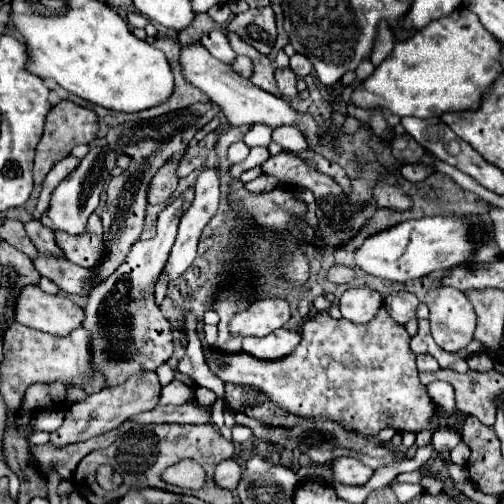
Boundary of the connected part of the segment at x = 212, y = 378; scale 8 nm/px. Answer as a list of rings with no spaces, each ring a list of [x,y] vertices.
[[[189,334],[189,346],[185,350],[183,360],[177,364],[177,370],[191,376],[199,386],[213,390],[219,398],[226,400],[225,382],[217,380],[217,376],[211,374],[207,364],[203,362],[203,348],[197,334]]]

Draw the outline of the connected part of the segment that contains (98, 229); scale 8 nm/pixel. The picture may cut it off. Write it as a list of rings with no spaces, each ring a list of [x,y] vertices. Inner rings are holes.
[[[93,214],[89,218],[89,226],[87,226],[87,234],[83,236],[69,236],[63,232],[55,234],[59,248],[65,252],[65,256],[75,262],[81,264],[83,268],[97,268],[103,262],[103,256],[107,256],[107,248],[103,248],[103,226],[101,226],[101,218],[97,214]]]

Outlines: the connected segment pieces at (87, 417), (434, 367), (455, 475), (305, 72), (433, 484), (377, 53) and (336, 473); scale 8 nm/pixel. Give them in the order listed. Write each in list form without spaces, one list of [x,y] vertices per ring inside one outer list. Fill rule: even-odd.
[[[143,372],[139,376],[131,376],[131,380],[127,380],[121,386],[91,394],[85,400],[75,402],[73,406],[67,408],[67,416],[65,416],[63,426],[59,430],[51,432],[51,442],[59,444],[59,446],[83,442],[83,440],[89,440],[93,436],[105,434],[113,428],[119,428],[125,420],[129,420],[141,412],[153,410],[159,404],[159,392],[161,392],[161,384],[157,378],[157,372]]]
[[[428,354],[417,355],[416,365],[419,371],[435,372],[440,368],[438,362]]]
[[[457,464],[450,465],[448,469],[449,477],[458,483],[470,483],[471,480],[469,478],[468,470],[464,466],[460,466]]]
[[[295,54],[295,56],[291,56],[289,66],[291,66],[291,70],[297,74],[297,78],[307,78],[307,76],[313,72],[311,62],[309,62],[303,54]]]
[[[424,467],[421,468],[421,472],[423,476],[421,486],[428,494],[437,495],[444,489],[444,483],[435,475],[431,475]]]
[[[382,20],[377,30],[377,40],[370,56],[371,62],[377,67],[393,50],[394,39],[387,22]]]
[[[337,458],[333,460],[331,466],[333,466],[333,480],[341,484],[365,484],[373,476],[371,468],[351,458]]]

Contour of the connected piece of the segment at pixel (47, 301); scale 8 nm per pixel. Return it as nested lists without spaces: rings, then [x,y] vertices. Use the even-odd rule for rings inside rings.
[[[27,286],[17,302],[15,320],[29,328],[53,334],[69,336],[83,324],[83,308],[67,296],[45,294],[39,286]]]

